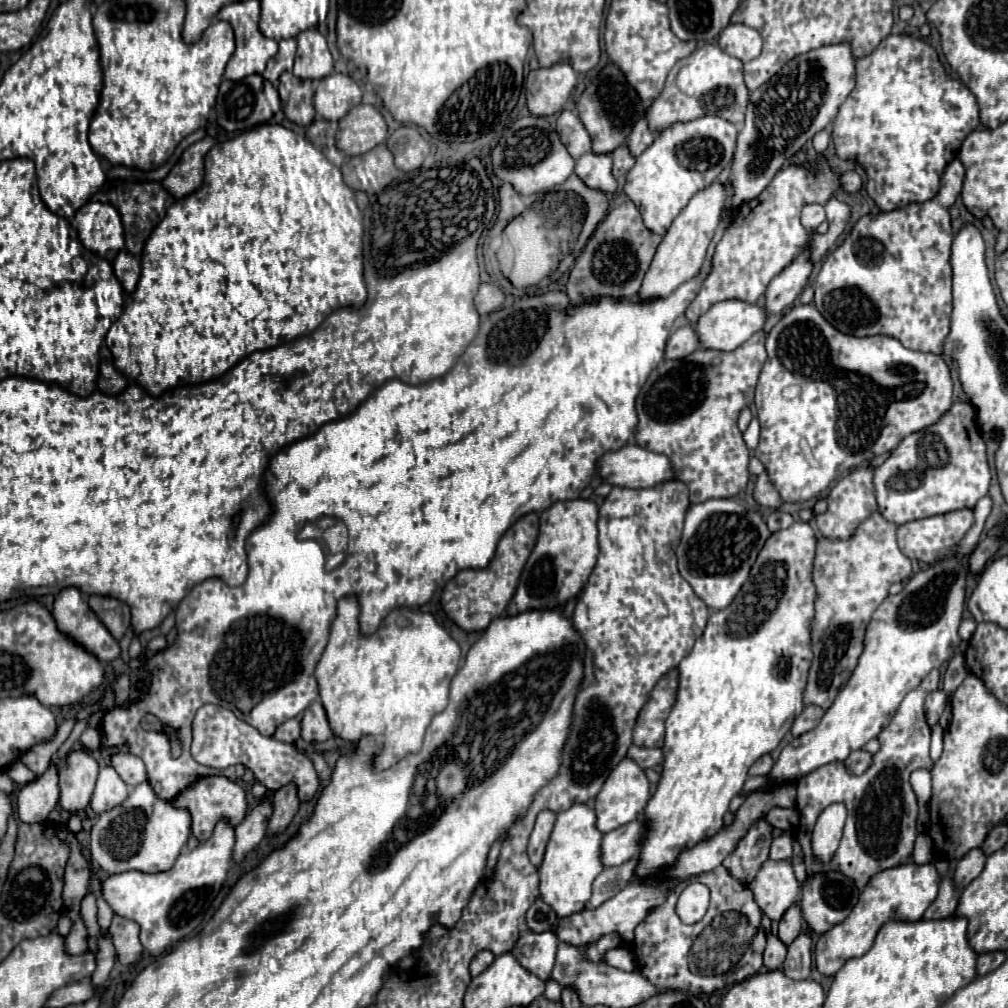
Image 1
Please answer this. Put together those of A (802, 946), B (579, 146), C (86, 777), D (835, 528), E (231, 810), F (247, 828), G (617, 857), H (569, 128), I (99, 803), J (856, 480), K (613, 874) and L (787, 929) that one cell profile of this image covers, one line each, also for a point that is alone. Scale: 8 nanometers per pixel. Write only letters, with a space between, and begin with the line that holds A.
A
B H
C
D J
E
F
G
I
K
L

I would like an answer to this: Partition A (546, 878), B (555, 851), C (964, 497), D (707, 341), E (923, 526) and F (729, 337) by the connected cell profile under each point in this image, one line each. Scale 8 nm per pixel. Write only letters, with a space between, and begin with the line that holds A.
A B
C
D F
E

